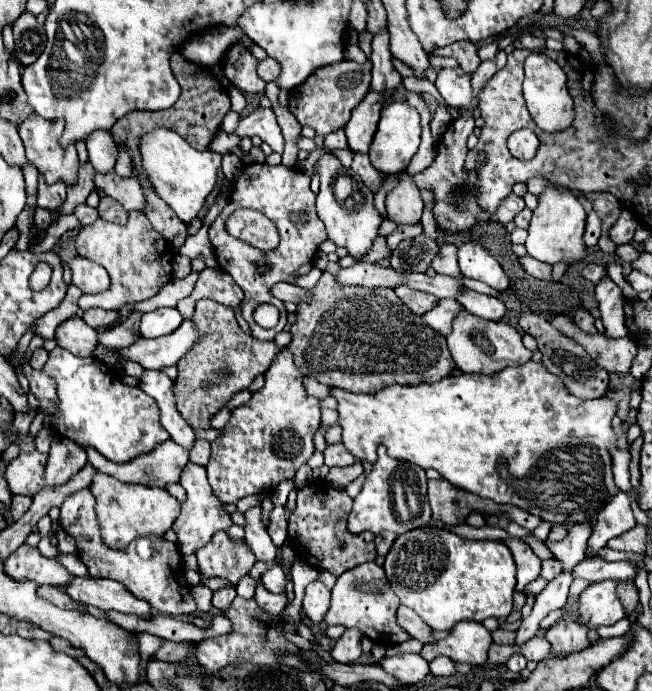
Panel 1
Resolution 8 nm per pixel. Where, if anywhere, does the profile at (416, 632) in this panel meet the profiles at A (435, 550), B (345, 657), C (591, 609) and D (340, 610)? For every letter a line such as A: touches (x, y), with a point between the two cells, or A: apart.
A: touches (418, 615)
B: apart
C: apart
D: touches (400, 625)

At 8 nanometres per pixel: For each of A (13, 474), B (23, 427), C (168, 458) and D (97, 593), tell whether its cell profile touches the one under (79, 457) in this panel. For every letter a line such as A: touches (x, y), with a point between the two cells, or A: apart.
A: touches (44, 470)
B: apart
C: touches (86, 454)
D: apart

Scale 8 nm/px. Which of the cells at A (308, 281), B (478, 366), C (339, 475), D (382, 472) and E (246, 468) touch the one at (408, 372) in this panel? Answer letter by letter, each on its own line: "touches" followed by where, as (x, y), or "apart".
A: touches (317, 281)
B: touches (451, 356)
C: apart
D: apart
E: touches (294, 362)

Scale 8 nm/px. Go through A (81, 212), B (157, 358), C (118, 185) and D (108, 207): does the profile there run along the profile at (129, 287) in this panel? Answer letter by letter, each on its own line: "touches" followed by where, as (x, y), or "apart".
A: touches (91, 223)
B: apart
C: touches (136, 211)
D: touches (114, 222)

